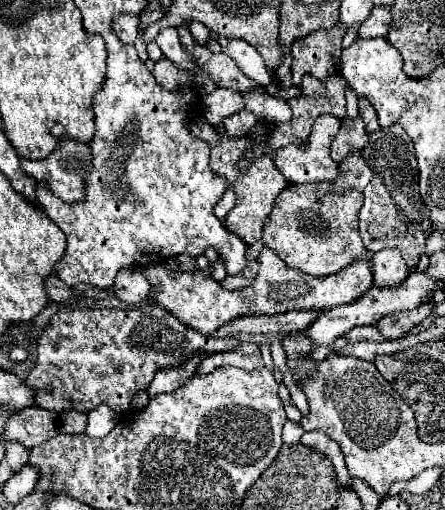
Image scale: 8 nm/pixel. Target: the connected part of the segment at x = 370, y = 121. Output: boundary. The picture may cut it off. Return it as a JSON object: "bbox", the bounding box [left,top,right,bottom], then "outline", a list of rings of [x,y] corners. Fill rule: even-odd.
{"bbox":[358,97,380,133],"outline":[[[360,97],[358,107],[360,107],[360,113],[362,113],[362,117],[364,117],[366,131],[368,131],[368,133],[378,131],[378,129],[380,129],[380,125],[378,125],[378,117],[376,117],[376,111],[374,111],[374,107],[370,105],[370,101],[368,101],[366,97]]]}

